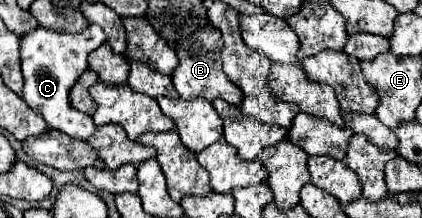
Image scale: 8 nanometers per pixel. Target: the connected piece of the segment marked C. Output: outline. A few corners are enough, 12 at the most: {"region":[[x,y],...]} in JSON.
{"region":[[100,26],[22,36],[24,100],[46,124],[86,142],[92,116],[68,92],[106,42]]}

